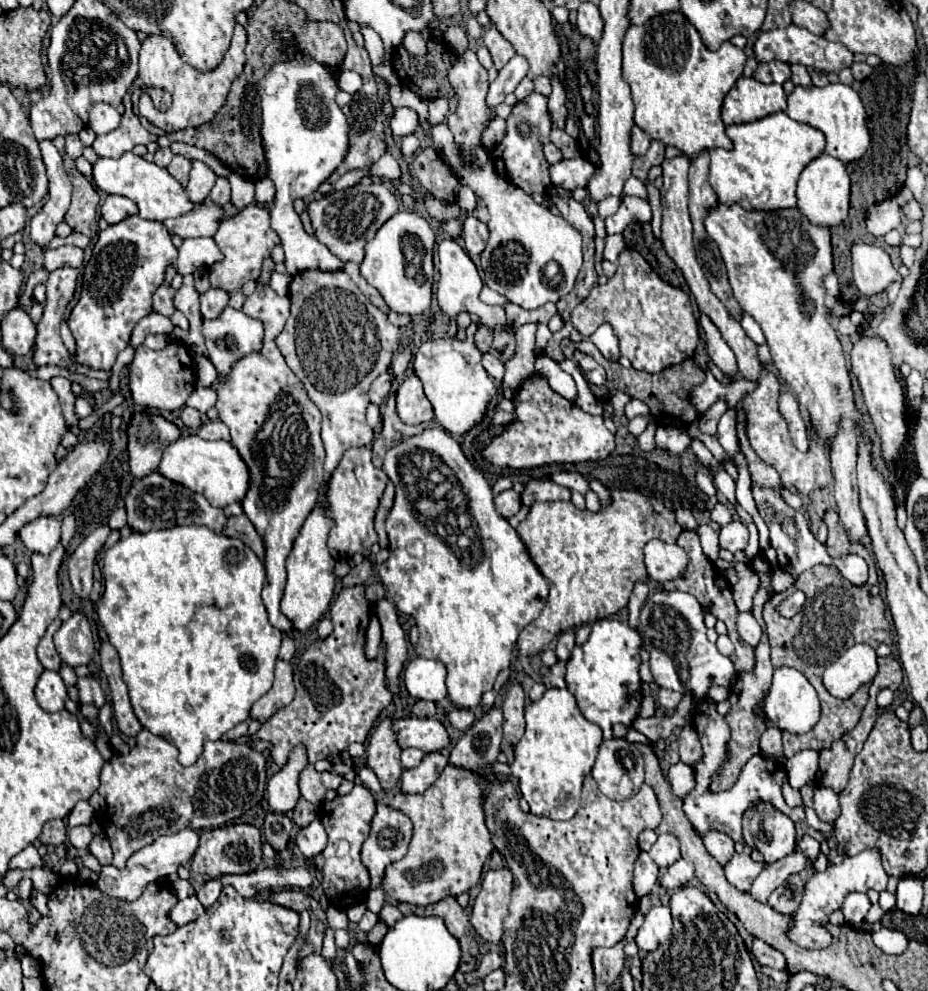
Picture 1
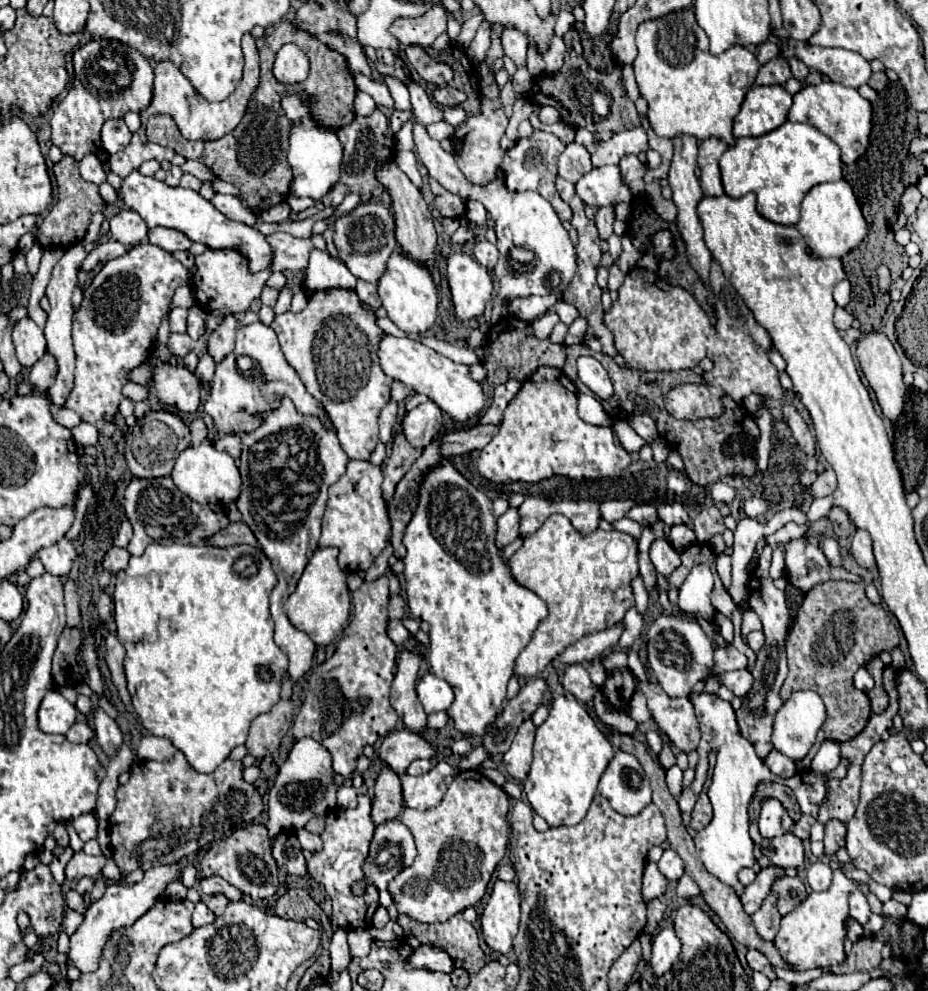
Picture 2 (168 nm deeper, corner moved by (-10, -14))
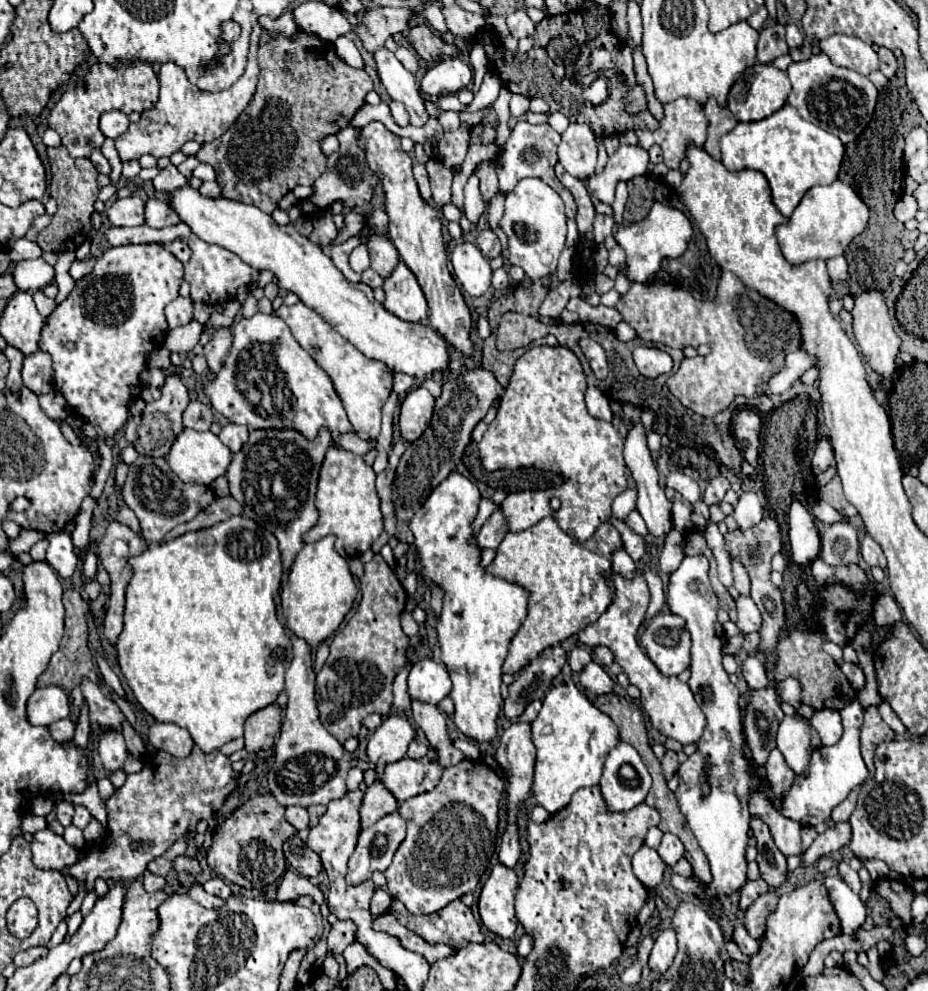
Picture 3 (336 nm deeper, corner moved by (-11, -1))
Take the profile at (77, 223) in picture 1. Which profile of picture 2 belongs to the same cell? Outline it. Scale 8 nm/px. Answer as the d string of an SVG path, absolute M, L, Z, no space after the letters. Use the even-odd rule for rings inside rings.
M64 156L58 164L54 164L52 172L54 172L54 178L58 184L58 202L50 208L48 216L42 220L42 224L36 232L36 238L44 250L52 250L52 248L66 250L70 246L76 246L84 238L88 224L92 220L92 214L104 212L106 204L98 194L98 186L82 180L76 162L70 156Z

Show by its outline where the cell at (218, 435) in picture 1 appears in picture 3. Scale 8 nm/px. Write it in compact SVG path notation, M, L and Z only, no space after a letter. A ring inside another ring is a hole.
M229 423L229 425L225 425L225 427L221 429L219 439L221 439L233 453L237 453L237 451L243 447L243 443L247 441L247 427Z

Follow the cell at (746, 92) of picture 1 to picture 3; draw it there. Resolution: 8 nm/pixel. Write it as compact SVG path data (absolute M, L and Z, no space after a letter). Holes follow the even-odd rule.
M755 63L751 69L747 69L739 81L731 87L729 91L729 99L727 99L727 107L731 109L731 113L735 115L737 121L743 121L743 123L749 123L749 121L761 121L769 115L773 115L775 111L779 111L785 101L787 101L787 95L791 91L791 83L787 79L787 73L773 67L773 65L761 65L761 63Z

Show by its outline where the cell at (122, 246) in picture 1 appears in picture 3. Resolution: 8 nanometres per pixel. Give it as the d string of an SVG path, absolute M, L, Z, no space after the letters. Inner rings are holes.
M159 243L111 247L97 259L93 271L79 279L71 295L47 317L39 349L53 357L55 389L63 393L75 415L95 427L99 437L113 437L125 425L129 401L141 393L139 373L145 369L147 355L165 341L167 321L163 309L179 295L181 281L183 263ZM67 341L75 343L73 351L65 351L63 343Z

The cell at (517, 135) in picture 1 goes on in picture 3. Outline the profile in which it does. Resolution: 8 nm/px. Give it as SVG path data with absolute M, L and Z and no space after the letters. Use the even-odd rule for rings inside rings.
M517 121L517 125L511 131L509 141L505 143L503 153L495 161L497 175L499 175L499 189L503 193L509 193L509 191L515 189L515 185L521 179L525 179L525 177L539 177L539 179L543 179L549 187L553 187L561 195L561 199L565 203L565 213L567 213L569 219L573 219L575 213L577 213L577 205L573 201L573 195L569 193L569 189L565 189L561 185L561 181L553 173L553 167L557 163L557 147L559 147L559 143L561 143L561 135L555 129L551 129L551 125L547 125L547 123L545 125L529 125L527 121Z

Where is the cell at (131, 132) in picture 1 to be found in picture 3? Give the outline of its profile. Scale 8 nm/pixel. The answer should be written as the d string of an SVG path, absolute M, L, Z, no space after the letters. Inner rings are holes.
M255 25L251 31L251 47L249 47L249 59L247 59L245 73L239 77L239 81L233 87L219 91L217 95L201 91L199 87L193 87L193 83L185 77L185 71L179 65L171 61L163 63L159 71L159 85L161 85L159 101L151 109L141 113L139 123L129 125L129 129L115 139L115 147L119 151L121 161L139 159L145 153L151 153L155 157L169 157L175 151L179 151L185 141L209 143L221 137L253 99L255 85L259 79L259 65L257 65L259 35L261 35L261 25Z

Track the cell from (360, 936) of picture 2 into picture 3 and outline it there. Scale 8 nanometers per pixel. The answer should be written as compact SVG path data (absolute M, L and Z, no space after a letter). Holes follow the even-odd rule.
M351 919L333 923L333 927L327 935L327 945L329 945L331 955L343 953L345 947L351 945L353 941L355 941L355 923L351 923Z

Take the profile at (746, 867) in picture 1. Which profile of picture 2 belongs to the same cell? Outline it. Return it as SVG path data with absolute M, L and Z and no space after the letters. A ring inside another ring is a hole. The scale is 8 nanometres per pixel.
M770 866L770 868L764 868L758 872L756 880L752 884L748 884L744 888L744 894L740 896L742 904L744 904L744 910L748 914L754 914L762 902L766 900L766 896L770 894L770 884L776 880L776 876L796 876L796 870L782 870L782 868L776 868L776 866Z

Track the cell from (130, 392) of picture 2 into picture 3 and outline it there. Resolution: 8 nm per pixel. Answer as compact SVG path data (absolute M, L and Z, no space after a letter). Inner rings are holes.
M147 367L141 375L139 375L143 385L153 385L153 387L161 387L165 383L165 375L161 373L161 369L157 367Z

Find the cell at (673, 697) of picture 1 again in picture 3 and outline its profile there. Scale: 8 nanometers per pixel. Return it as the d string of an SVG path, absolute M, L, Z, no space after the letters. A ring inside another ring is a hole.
M613 573L611 585L615 587L613 603L595 623L591 623L583 631L579 631L579 641L591 649L595 649L599 645L607 645L615 653L615 661L629 675L631 685L635 685L640 690L640 704L645 714L651 717L653 727L657 727L665 737L679 741L681 745L697 743L706 726L706 718L695 701L692 691L677 677L661 675L661 671L653 665L649 655L637 645L637 629L643 623L645 611L649 605L649 589L647 589L643 575L637 573L635 579L627 581Z

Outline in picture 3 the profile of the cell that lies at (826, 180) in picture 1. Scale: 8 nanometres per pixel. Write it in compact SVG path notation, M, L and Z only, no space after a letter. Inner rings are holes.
M835 181L831 185L815 185L811 187L787 225L777 227L777 239L785 259L793 265L805 263L809 259L831 259L843 255L845 247L853 237L863 233L869 221L869 207L861 201L855 189L843 181Z

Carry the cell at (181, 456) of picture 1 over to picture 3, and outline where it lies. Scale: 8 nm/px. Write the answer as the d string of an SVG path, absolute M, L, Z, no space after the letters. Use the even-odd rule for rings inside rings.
M185 429L173 443L167 461L171 469L179 475L185 483L199 483L199 485L211 485L217 477L223 477L227 473L227 467L231 463L231 449L221 443L217 435L211 431L191 431Z

